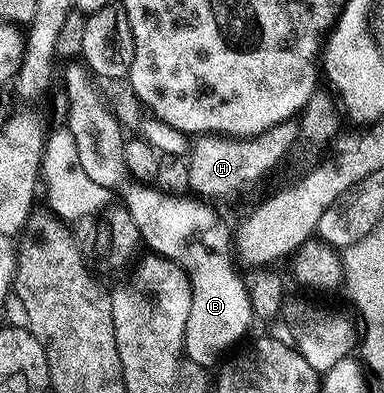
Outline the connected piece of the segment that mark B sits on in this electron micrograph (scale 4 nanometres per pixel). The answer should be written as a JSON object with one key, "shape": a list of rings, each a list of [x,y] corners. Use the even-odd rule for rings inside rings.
{"shape":[[[79,61],[68,63],[71,64],[61,71],[63,95],[67,98],[65,126],[73,133],[81,169],[85,169],[85,174],[92,181],[97,181],[97,185],[108,189],[120,186],[119,195],[127,206],[126,214],[133,221],[137,235],[151,246],[150,250],[155,255],[171,259],[187,272],[192,285],[192,308],[185,323],[183,354],[192,363],[214,368],[232,350],[230,347],[250,329],[251,323],[256,322],[248,284],[244,276],[242,279],[235,272],[237,263],[233,258],[232,228],[227,228],[219,220],[218,213],[198,198],[173,196],[128,181],[123,160],[125,134],[118,117],[107,108],[102,93],[95,88],[96,80],[90,70]],[[194,235],[195,243],[187,243]]]}

